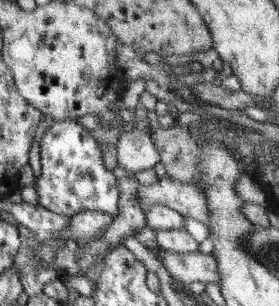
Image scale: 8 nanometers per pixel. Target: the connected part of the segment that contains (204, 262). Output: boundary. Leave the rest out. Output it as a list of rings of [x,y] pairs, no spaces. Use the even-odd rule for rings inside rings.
[[[158,245],[156,257],[170,272],[170,275],[182,283],[202,281],[207,284],[220,281],[218,262],[212,254],[204,254],[199,250],[194,253],[174,253]]]

